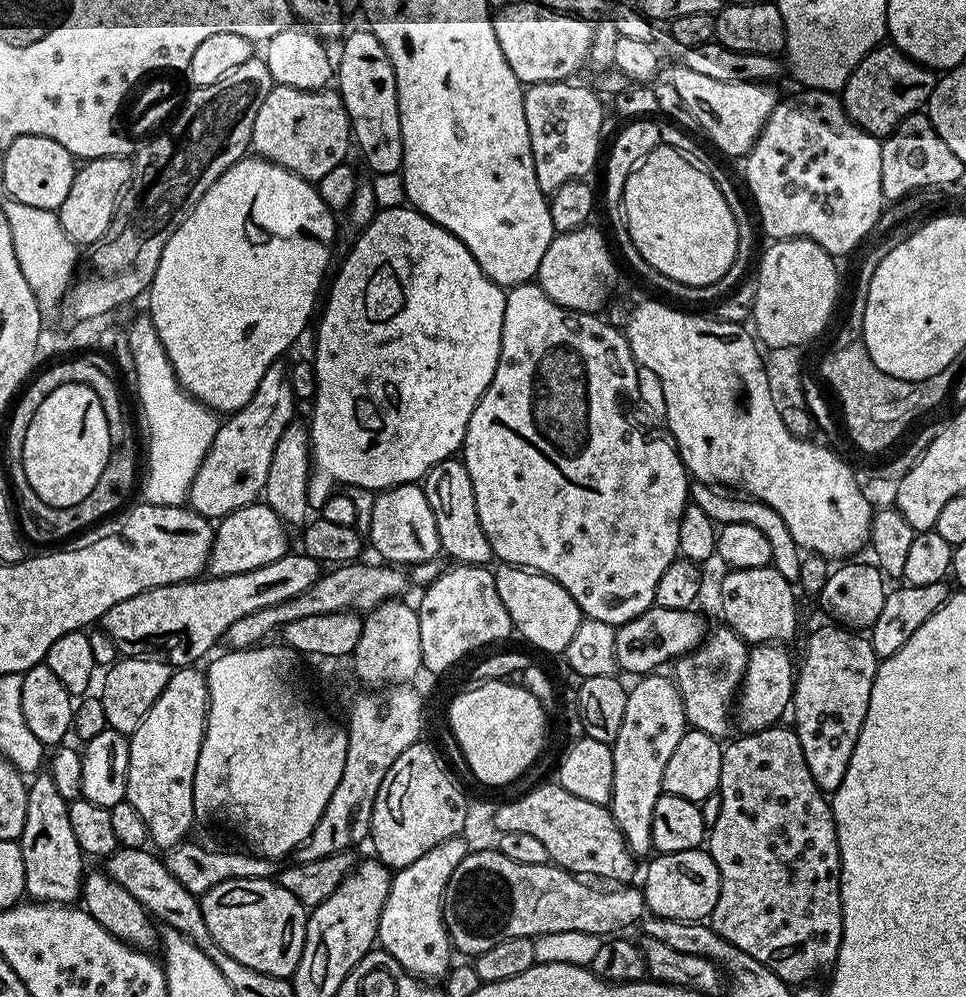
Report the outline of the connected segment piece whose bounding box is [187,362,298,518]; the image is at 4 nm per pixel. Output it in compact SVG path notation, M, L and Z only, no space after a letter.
M280 362L272 364L270 370L262 374L262 382L258 382L258 390L254 390L254 398L250 398L246 406L231 413L221 423L214 442L188 491L187 503L193 512L209 518L223 518L234 510L247 504L257 503L261 499L266 486L266 474L270 474L270 461L274 459L274 446L278 446L278 438L282 438L282 434L294 423L295 416L292 415L298 407L289 369L283 368L282 365L283 363Z

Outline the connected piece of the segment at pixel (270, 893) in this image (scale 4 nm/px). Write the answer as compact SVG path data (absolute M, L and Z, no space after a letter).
M238 878L218 882L218 886L199 897L199 902L210 938L214 938L214 942L226 950L230 958L262 974L291 977L298 966L298 958L302 958L309 909L298 902L290 890L272 878Z

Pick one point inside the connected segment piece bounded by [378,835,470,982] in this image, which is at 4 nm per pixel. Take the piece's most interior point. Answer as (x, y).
(412, 930)

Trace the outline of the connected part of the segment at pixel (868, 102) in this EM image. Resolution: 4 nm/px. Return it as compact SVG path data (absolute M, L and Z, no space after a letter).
M888 42L873 48L850 74L842 89L844 109L862 130L871 136L886 138L903 120L919 113L927 105L937 79L933 69L916 63L895 44Z

